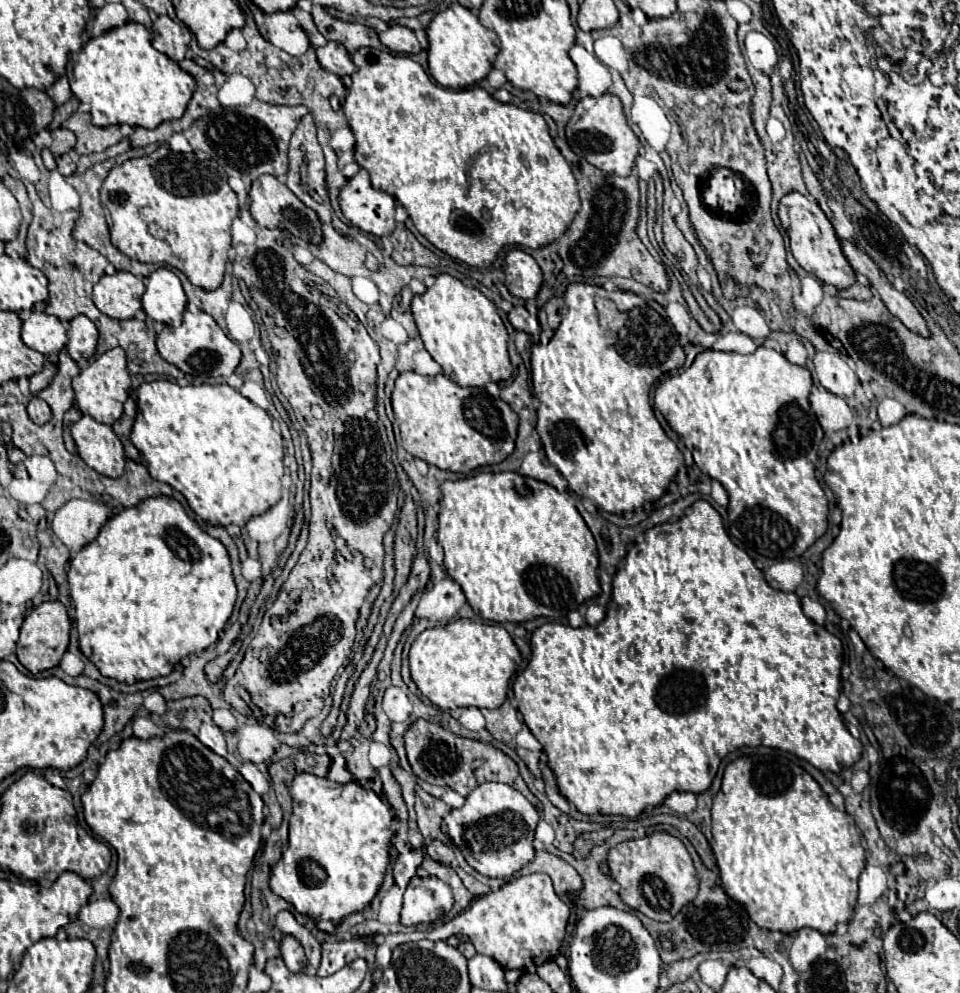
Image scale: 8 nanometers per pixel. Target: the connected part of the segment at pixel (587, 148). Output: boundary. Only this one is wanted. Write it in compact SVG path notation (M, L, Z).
M605 93L601 97L583 97L575 105L575 111L567 123L565 135L573 153L587 159L591 165L595 165L603 173L627 177L633 171L635 157L639 153L641 143L637 135L631 131L631 127L627 125L619 97L611 93Z

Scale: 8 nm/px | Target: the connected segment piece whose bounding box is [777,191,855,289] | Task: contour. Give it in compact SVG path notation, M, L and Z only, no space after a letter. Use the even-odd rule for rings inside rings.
M789 191L783 195L779 201L779 221L781 227L787 231L789 241L791 241L791 253L797 259L797 263L807 271L819 277L821 281L837 287L837 289L847 289L849 285L855 283L855 271L851 269L849 261L845 261L845 255L841 253L841 245L837 241L835 229L825 217L823 209L811 201L809 197L801 195L799 191Z

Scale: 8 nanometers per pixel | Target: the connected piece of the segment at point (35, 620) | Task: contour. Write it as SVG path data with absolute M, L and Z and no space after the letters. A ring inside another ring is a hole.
M45 601L39 607L33 607L31 613L25 617L25 623L21 625L21 637L17 641L17 659L33 675L57 667L69 645L69 629L71 621L61 601Z

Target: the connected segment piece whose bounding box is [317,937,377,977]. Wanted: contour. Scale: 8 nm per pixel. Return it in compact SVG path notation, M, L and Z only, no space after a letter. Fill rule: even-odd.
M361 937L349 941L323 943L323 959L321 959L321 967L317 969L317 975L319 977L331 975L357 957L365 957L369 961L369 971L375 971L375 951L377 951L377 943L375 941L367 943Z

